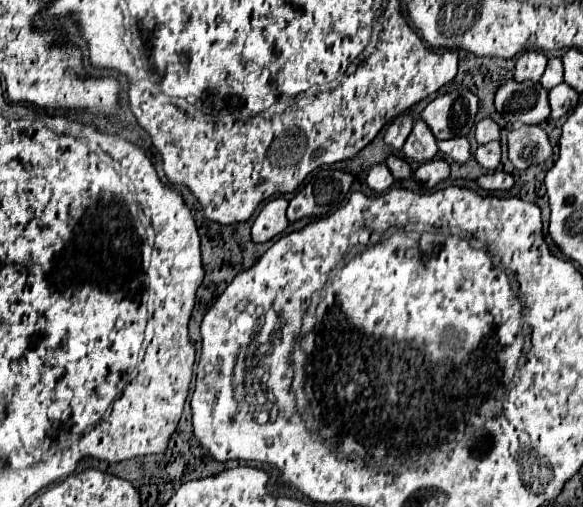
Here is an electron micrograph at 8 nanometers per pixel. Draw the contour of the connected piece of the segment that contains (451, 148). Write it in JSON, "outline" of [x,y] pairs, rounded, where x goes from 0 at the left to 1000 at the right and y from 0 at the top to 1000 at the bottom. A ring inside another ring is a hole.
{"outline":[[[780,270],[767,278],[753,278],[753,298],[784,321],[801,321],[808,314],[808,290],[801,270]]]}

